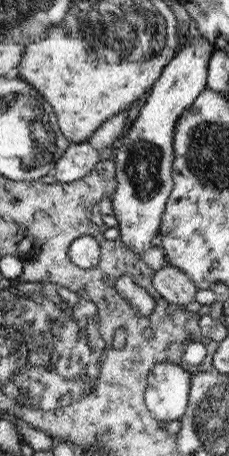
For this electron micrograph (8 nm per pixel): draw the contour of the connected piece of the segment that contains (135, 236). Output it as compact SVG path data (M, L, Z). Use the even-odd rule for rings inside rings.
M201 35L200 39L184 38L181 48L164 68L164 74L153 83L151 94L131 124L132 129L115 152L117 190L111 203L119 223L119 241L140 256L152 247L151 240L160 231L169 196L175 187L172 168L175 165L176 123L207 84L207 64L213 46Z

